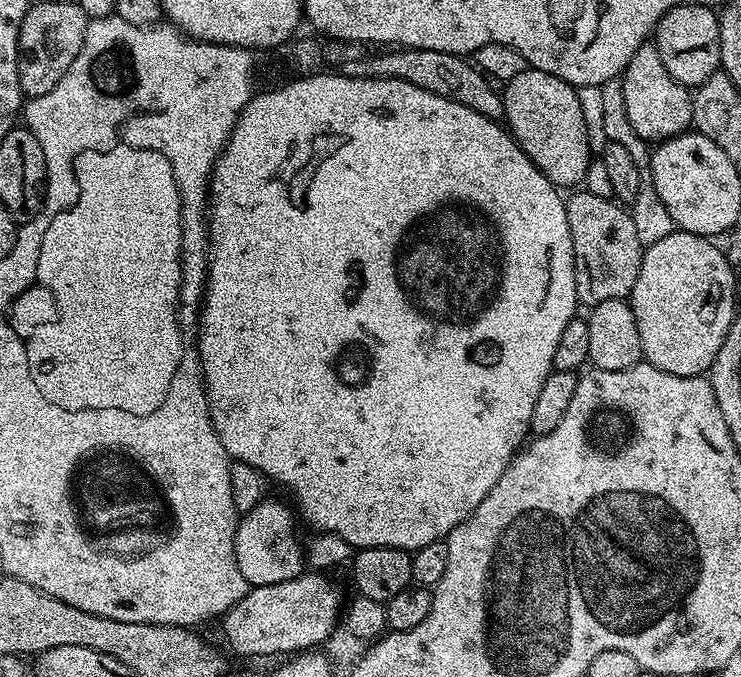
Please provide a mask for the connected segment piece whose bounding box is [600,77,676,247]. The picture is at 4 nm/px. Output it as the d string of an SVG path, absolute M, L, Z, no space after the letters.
M619 77L602 84L600 88L602 90L603 130L605 130L609 141L617 141L619 145L624 146L629 151L630 158L633 159L634 166L637 167L640 174L641 186L639 186L638 196L630 206L629 212L631 217L634 218L634 227L637 228L640 244L648 247L666 238L667 234L676 230L676 227L673 218L670 217L670 212L666 210L666 206L662 205L662 200L658 198L657 191L653 188L651 147L630 126L630 120L626 115L626 102L623 99Z

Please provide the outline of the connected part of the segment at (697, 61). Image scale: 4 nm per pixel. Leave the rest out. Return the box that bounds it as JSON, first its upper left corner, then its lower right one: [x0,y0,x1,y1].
[654,6,720,89]

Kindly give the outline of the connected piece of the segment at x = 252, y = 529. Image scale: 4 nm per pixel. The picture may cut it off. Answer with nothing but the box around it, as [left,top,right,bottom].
[234,502,306,588]

